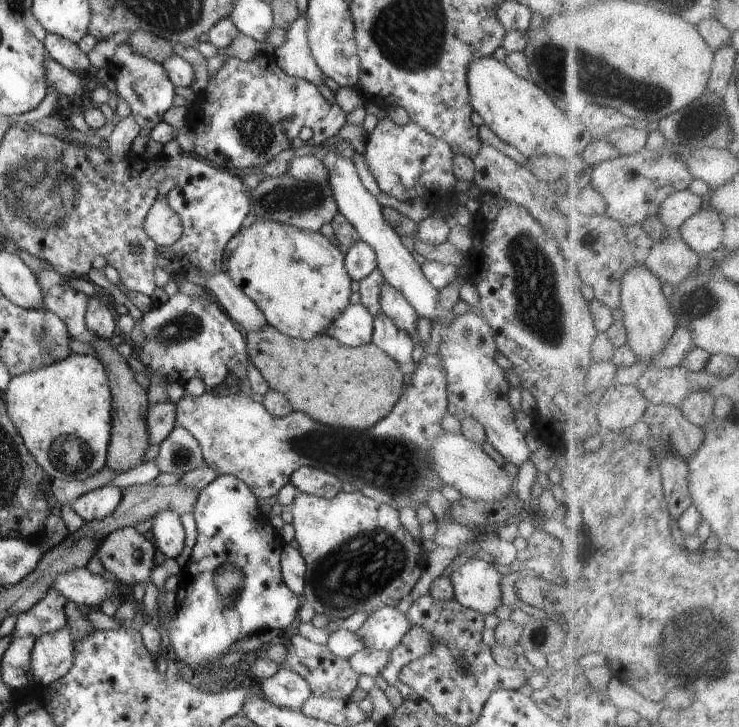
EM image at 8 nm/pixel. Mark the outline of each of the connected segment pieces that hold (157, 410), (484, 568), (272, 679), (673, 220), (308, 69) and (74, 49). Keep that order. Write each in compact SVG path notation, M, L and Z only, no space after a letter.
M170 400L150 405L145 418L149 441L160 444L177 424L177 408Z
M470 556L469 560L466 560L464 564L457 565L454 562L456 568L454 572L449 576L451 578L451 583L453 586L453 598L456 599L462 606L466 608L475 610L480 614L486 616L492 612L495 612L496 608L502 604L501 602L501 574L495 569L492 563L487 562L483 559L475 559Z
M284 669L257 681L268 701L293 711L301 709L304 702L313 695L302 676Z
M693 189L675 192L663 204L661 217L672 230L680 230L681 226L704 208L704 198L694 193Z
M298 17L284 32L285 42L273 52L275 63L291 77L301 77L305 81L318 85L325 84L323 72L316 64L308 46L307 18Z
M47 33L43 40L47 58L56 61L72 72L86 72L91 62L78 44L63 36Z

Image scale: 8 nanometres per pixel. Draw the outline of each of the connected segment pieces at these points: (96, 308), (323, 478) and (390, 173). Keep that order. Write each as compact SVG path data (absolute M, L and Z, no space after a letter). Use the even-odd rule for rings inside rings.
M97 293L89 297L85 314L87 335L110 341L116 330L116 322L112 312L106 307L106 299Z
M304 465L298 467L290 476L289 482L298 493L306 493L323 499L331 499L340 491L342 482L338 477L328 474L324 469Z
M388 115L367 136L365 146L366 164L381 192L402 202L416 198L427 200L430 194L452 196L458 181L453 173L454 157L447 142L432 136L415 122L399 126Z

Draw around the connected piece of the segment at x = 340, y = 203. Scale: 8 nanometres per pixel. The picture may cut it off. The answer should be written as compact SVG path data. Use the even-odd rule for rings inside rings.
M331 147L323 163L329 172L329 183L337 209L353 224L359 238L366 241L377 254L377 268L382 273L384 282L400 290L417 314L429 318L432 326L438 310L439 291L426 280L421 265L414 259L410 247L402 244L400 235L384 219L382 206L378 203L377 197L372 195L360 181L353 159L341 157L335 152L334 147Z

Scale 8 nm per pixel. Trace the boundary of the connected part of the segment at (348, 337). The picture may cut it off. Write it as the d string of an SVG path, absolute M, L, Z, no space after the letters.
M350 303L344 312L331 323L325 334L334 336L346 346L359 347L371 342L374 315L361 303Z

